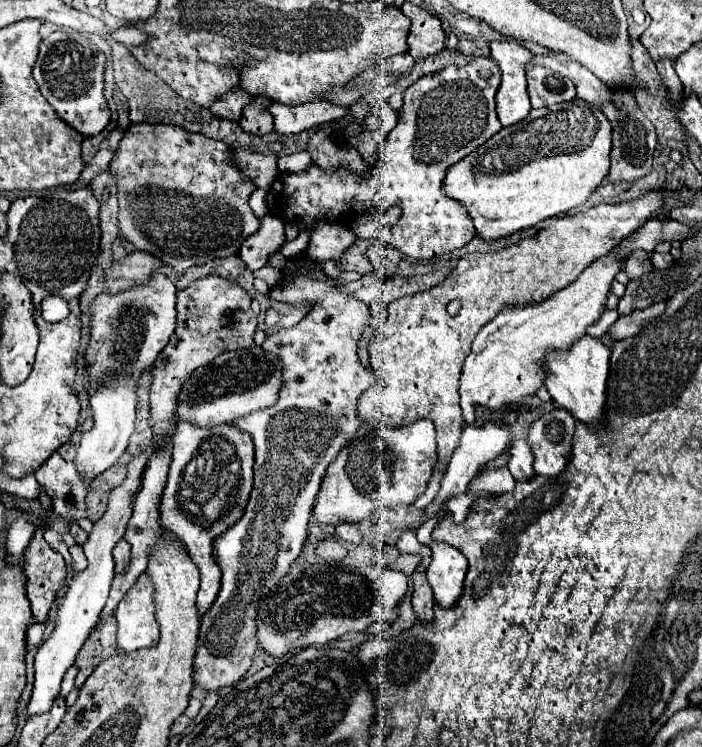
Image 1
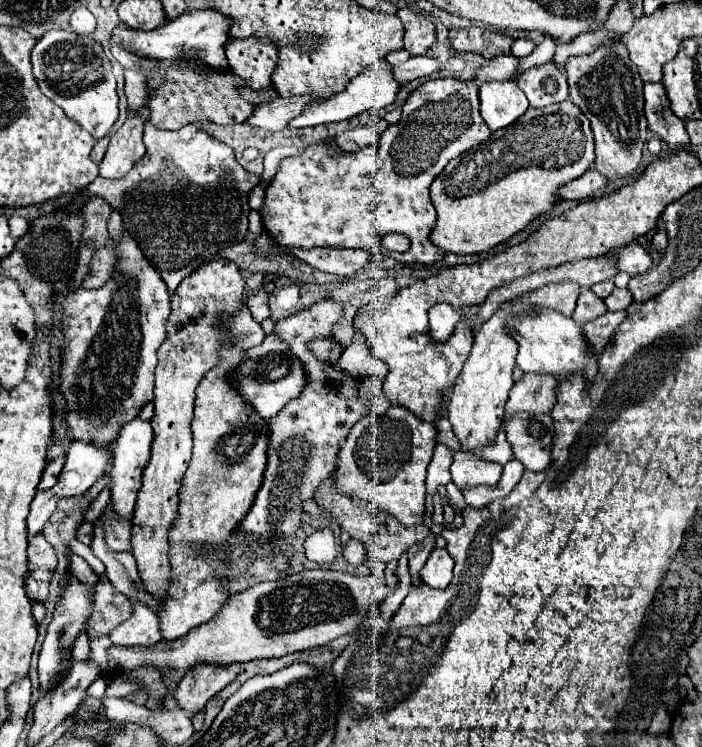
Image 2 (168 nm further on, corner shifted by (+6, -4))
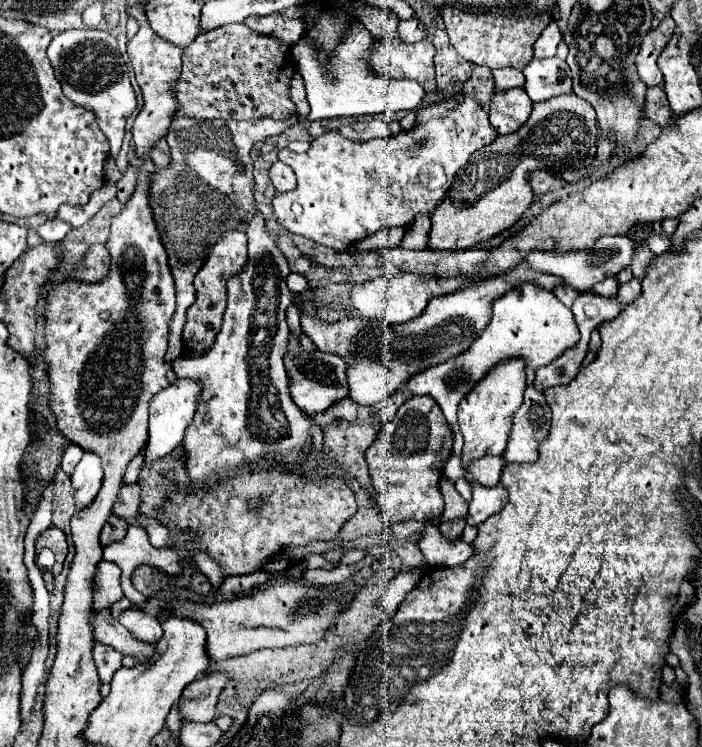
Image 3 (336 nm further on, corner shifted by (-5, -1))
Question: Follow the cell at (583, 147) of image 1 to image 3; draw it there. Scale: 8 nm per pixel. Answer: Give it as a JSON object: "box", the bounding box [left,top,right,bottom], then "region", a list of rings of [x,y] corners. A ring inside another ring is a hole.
{"box":[428,94,596,250],"region":[[[576,94],[556,96],[546,102],[536,102],[528,122],[506,136],[496,136],[496,140],[484,148],[480,148],[468,160],[468,166],[460,168],[456,174],[456,182],[450,186],[442,204],[434,210],[432,228],[428,234],[430,250],[466,250],[478,242],[486,242],[502,230],[510,228],[532,204],[532,188],[528,186],[528,172],[532,170],[568,170],[568,168],[584,168],[590,166],[596,156],[596,116],[592,104],[582,100]]]}

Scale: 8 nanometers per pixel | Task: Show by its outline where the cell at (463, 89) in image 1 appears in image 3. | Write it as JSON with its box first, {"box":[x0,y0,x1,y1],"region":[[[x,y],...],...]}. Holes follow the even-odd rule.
{"box":[272,96,496,250],"region":[[[454,96],[446,102],[418,110],[416,126],[410,132],[402,130],[390,138],[354,142],[344,138],[340,132],[326,132],[316,138],[310,150],[304,154],[296,154],[286,148],[278,152],[278,160],[294,170],[298,186],[290,192],[276,192],[272,200],[276,218],[292,234],[310,238],[334,250],[346,250],[350,244],[356,244],[388,226],[408,228],[416,214],[432,214],[432,210],[436,210],[454,182],[456,172],[476,150],[490,144],[494,138],[496,130],[492,130],[488,122],[488,112],[470,96]]]}

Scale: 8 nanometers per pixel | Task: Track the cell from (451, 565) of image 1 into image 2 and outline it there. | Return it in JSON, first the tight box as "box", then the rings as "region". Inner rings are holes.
{"box":[421,549,453,589],"region":[[[445,549],[431,551],[425,567],[421,569],[421,579],[433,589],[447,589],[453,579],[453,557]]]}

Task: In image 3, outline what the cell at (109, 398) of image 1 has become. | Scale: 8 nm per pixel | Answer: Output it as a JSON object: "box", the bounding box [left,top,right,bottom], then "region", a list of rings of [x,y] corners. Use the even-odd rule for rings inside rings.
{"box":[70,452,102,512],"region":[[[86,452],[84,458],[78,462],[76,470],[70,475],[70,480],[73,489],[72,497],[78,508],[77,512],[79,512],[79,510],[82,510],[81,507],[86,507],[86,502],[90,502],[90,500],[96,498],[96,494],[98,494],[98,490],[100,490],[100,484],[102,484],[102,462],[100,462],[100,458],[96,458],[96,454],[92,454],[92,452]]]}

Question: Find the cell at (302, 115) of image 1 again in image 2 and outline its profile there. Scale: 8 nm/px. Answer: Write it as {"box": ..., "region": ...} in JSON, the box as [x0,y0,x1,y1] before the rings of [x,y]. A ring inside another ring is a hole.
{"box":[289,63,399,127],"region":[[[389,63],[371,65],[369,69],[363,69],[357,77],[353,77],[353,81],[349,81],[349,85],[347,85],[347,89],[337,93],[333,99],[329,99],[325,103],[309,105],[305,109],[305,113],[301,113],[299,117],[289,121],[289,127],[313,127],[313,125],[321,125],[321,123],[345,121],[345,119],[351,119],[353,115],[367,111],[367,109],[383,109],[395,101],[397,91],[399,91],[399,85],[391,77],[391,65]]]}

